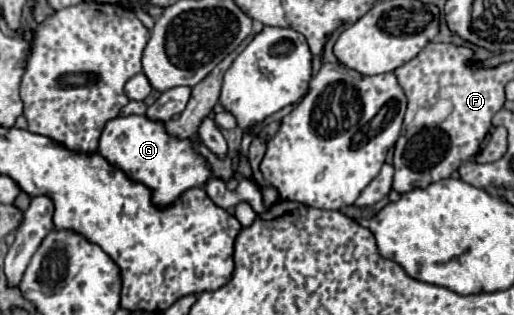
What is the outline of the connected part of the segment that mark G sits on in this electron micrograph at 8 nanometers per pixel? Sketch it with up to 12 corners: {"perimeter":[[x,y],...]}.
{"perimeter":[[117,116],[99,154],[159,210],[211,178],[189,138]]}

